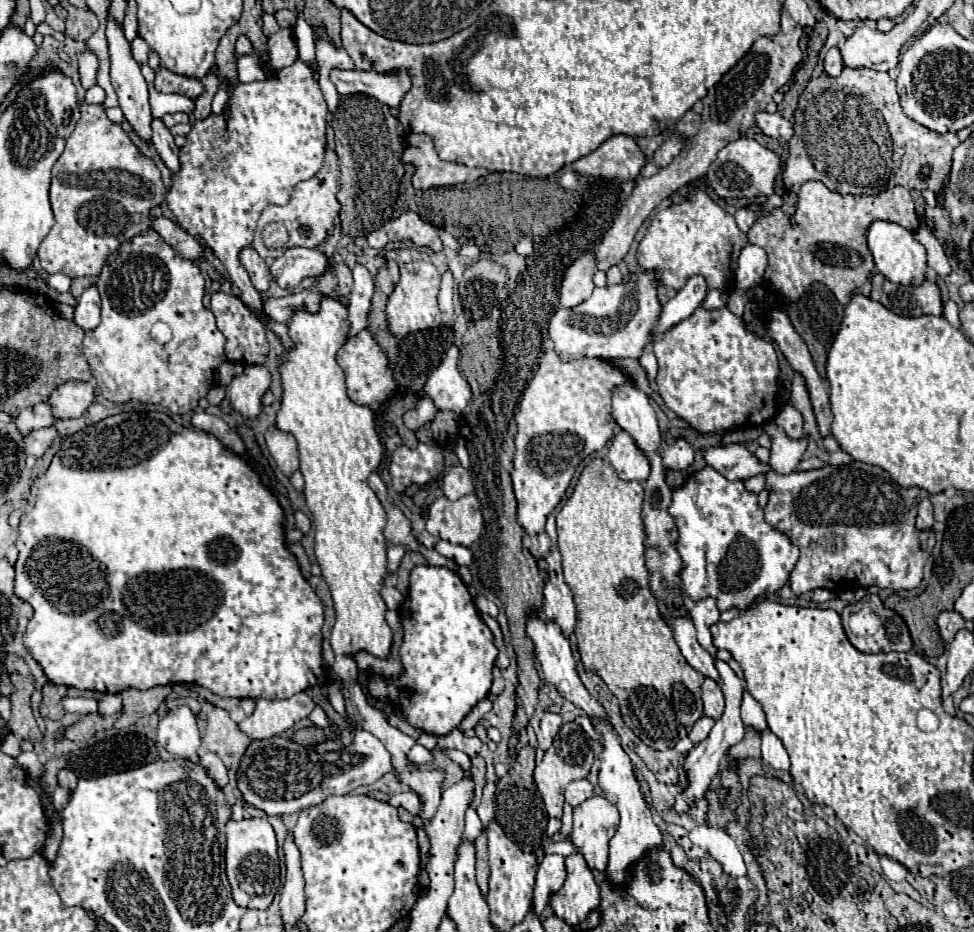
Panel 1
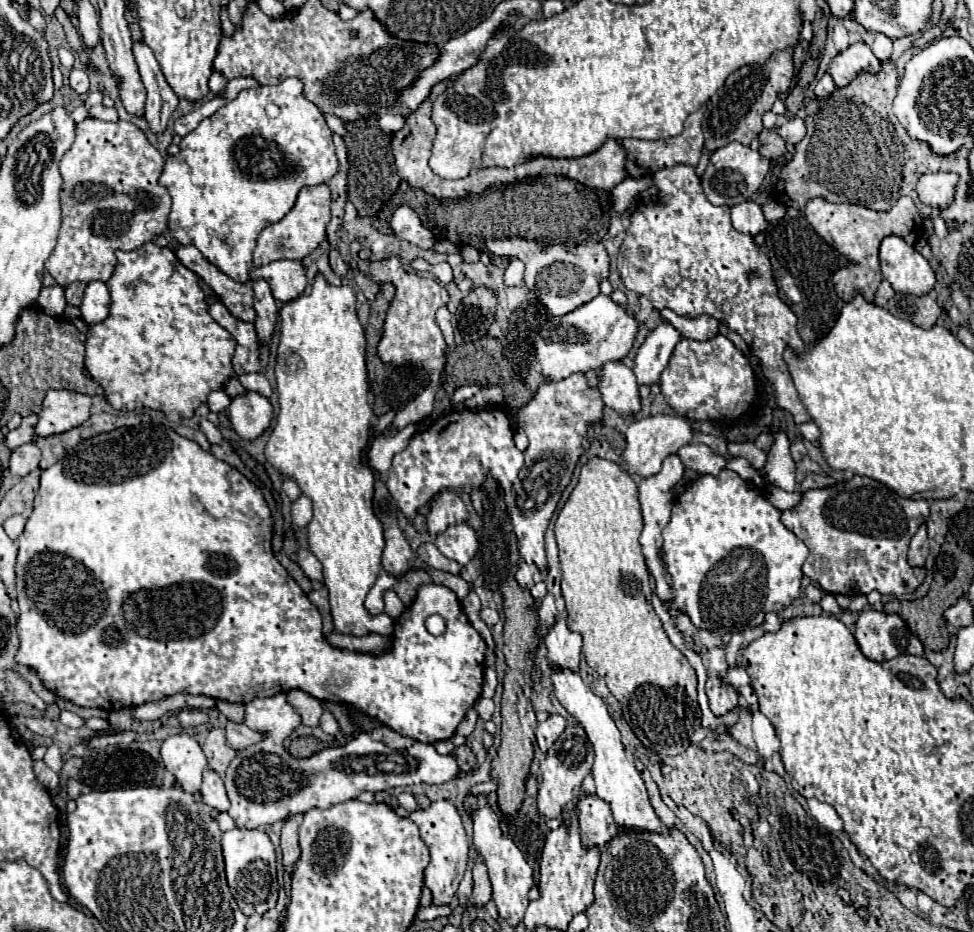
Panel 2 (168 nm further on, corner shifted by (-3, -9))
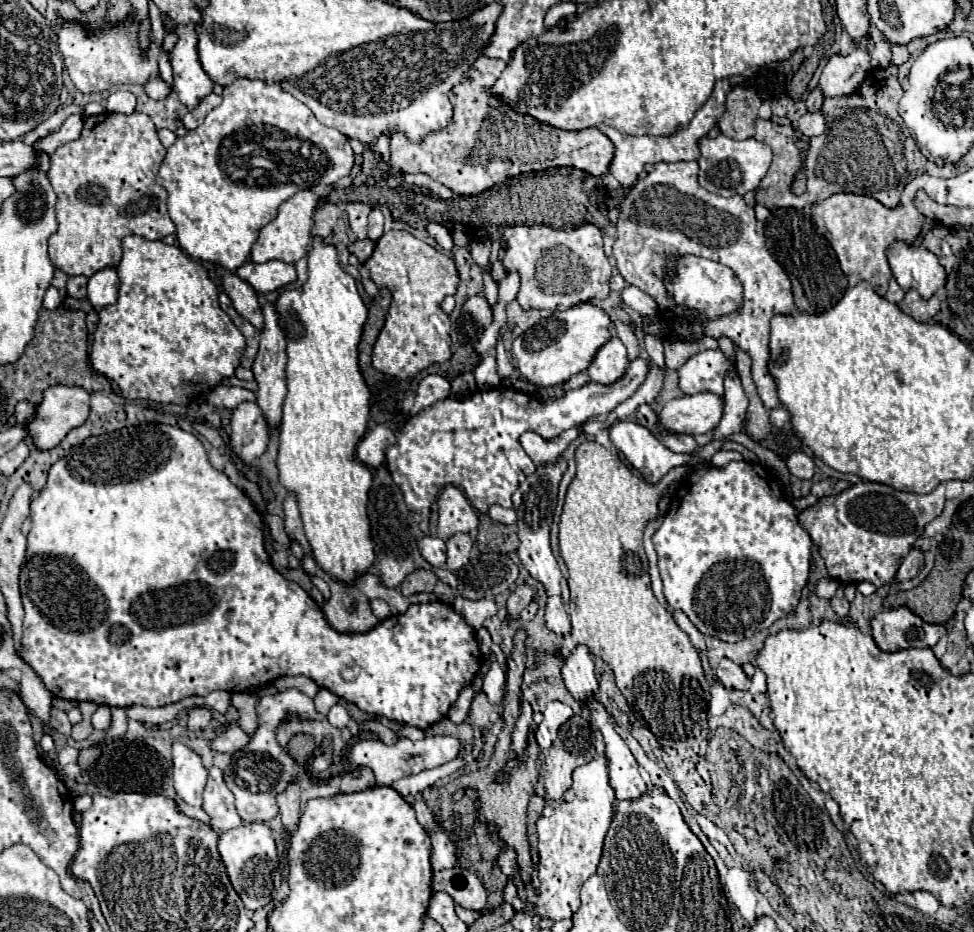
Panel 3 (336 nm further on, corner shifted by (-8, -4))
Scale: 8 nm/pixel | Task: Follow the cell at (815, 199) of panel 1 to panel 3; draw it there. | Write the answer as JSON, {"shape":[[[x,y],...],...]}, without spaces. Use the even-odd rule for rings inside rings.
{"shape":[[[906,186],[900,197],[898,208],[886,208],[876,198],[864,194],[832,194],[830,198],[812,206],[812,218],[816,228],[834,248],[842,272],[848,276],[850,286],[856,286],[860,280],[868,280],[874,290],[884,296],[888,290],[888,280],[892,278],[890,266],[886,266],[886,250],[892,242],[914,242],[920,234],[924,216],[916,210],[914,197],[916,192]]]}

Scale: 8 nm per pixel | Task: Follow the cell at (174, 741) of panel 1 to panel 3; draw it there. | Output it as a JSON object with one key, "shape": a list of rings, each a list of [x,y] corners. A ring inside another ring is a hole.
{"shape":[[[184,744],[172,746],[174,756],[174,790],[176,798],[184,800],[190,806],[200,808],[202,806],[202,790],[206,784],[206,768],[202,766],[202,760],[196,752],[192,752]]]}

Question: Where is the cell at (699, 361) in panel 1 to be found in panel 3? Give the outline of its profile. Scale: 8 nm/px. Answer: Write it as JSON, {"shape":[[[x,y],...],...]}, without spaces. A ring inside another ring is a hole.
{"shape":[[[706,350],[692,356],[680,370],[680,388],[684,394],[714,392],[724,394],[724,376],[732,364],[720,350]]]}

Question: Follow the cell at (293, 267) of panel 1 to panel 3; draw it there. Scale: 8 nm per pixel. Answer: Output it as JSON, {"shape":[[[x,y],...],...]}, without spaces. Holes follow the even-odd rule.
{"shape":[[[270,260],[264,264],[244,262],[240,268],[234,270],[244,282],[248,282],[256,292],[274,292],[290,282],[296,280],[296,270],[292,264],[284,264],[280,260]]]}

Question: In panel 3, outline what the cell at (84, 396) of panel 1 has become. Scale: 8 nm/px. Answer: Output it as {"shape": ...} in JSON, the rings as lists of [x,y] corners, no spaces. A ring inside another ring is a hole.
{"shape":[[[50,386],[44,392],[42,402],[36,406],[36,414],[34,420],[28,424],[28,434],[34,440],[38,450],[52,450],[54,446],[58,446],[64,436],[82,426],[88,418],[90,412],[90,394],[84,388],[70,388],[70,386]]]}

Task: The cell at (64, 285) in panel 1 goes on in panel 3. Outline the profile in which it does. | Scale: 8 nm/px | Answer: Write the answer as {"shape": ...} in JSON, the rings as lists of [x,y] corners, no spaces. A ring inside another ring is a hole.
{"shape":[[[50,286],[48,292],[46,292],[46,296],[44,296],[44,308],[46,310],[56,310],[60,304],[62,304],[62,298],[60,298],[58,290],[54,286]]]}

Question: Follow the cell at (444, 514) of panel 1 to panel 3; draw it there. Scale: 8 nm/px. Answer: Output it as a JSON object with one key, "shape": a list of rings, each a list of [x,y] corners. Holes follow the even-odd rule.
{"shape":[[[456,534],[446,542],[446,566],[450,572],[456,572],[462,568],[472,552],[472,538],[468,534]]]}

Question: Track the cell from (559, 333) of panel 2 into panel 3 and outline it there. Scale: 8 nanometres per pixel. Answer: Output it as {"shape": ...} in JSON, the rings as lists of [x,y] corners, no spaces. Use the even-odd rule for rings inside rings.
{"shape":[[[578,304],[562,312],[554,312],[550,318],[538,322],[512,342],[512,358],[520,370],[520,376],[536,386],[554,386],[566,382],[570,376],[582,372],[592,362],[596,348],[608,340],[612,320],[608,314],[592,304]]]}

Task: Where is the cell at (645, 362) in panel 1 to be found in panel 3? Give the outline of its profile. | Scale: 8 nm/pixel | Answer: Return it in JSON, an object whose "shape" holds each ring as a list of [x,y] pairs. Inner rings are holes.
{"shape":[[[570,428],[570,430],[564,430],[560,436],[546,440],[534,432],[526,432],[520,438],[520,442],[522,442],[526,454],[532,458],[532,462],[536,466],[544,466],[548,462],[554,462],[578,434],[580,434],[580,428]]]}

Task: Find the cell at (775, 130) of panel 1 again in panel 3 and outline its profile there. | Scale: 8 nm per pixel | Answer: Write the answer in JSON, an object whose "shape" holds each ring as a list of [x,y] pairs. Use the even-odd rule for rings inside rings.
{"shape":[[[806,112],[800,120],[798,120],[798,130],[806,136],[818,136],[824,132],[824,116],[820,112],[810,114]]]}

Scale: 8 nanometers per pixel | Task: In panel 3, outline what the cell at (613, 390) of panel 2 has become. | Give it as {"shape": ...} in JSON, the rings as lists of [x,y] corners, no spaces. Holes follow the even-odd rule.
{"shape":[[[612,336],[604,346],[598,348],[586,374],[590,376],[590,380],[596,380],[600,384],[612,384],[612,380],[618,380],[624,374],[626,366],[626,348],[618,336]]]}

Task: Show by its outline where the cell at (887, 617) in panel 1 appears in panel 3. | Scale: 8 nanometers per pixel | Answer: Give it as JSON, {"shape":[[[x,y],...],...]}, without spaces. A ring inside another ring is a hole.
{"shape":[[[906,606],[880,612],[872,618],[872,636],[880,650],[932,648],[944,634],[946,624],[928,624]]]}

